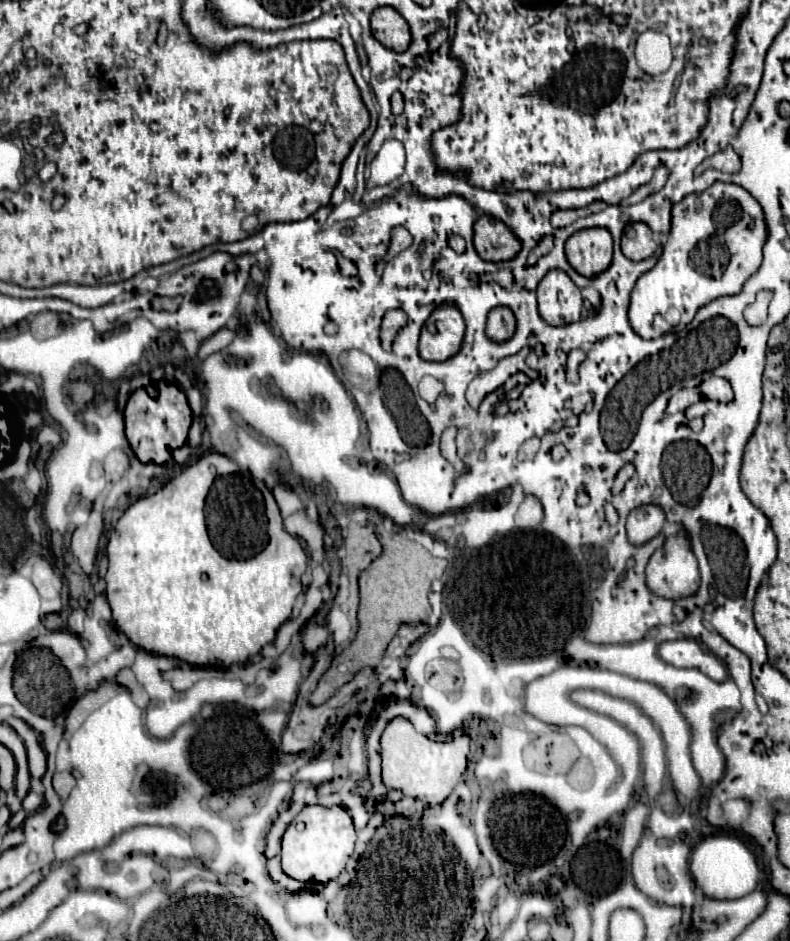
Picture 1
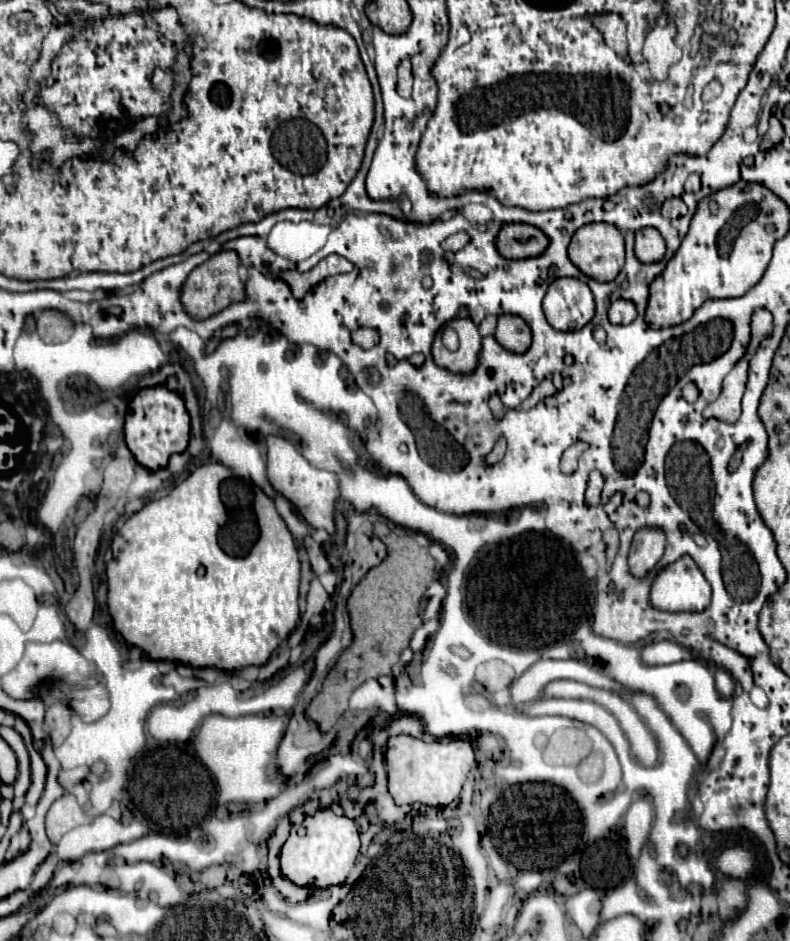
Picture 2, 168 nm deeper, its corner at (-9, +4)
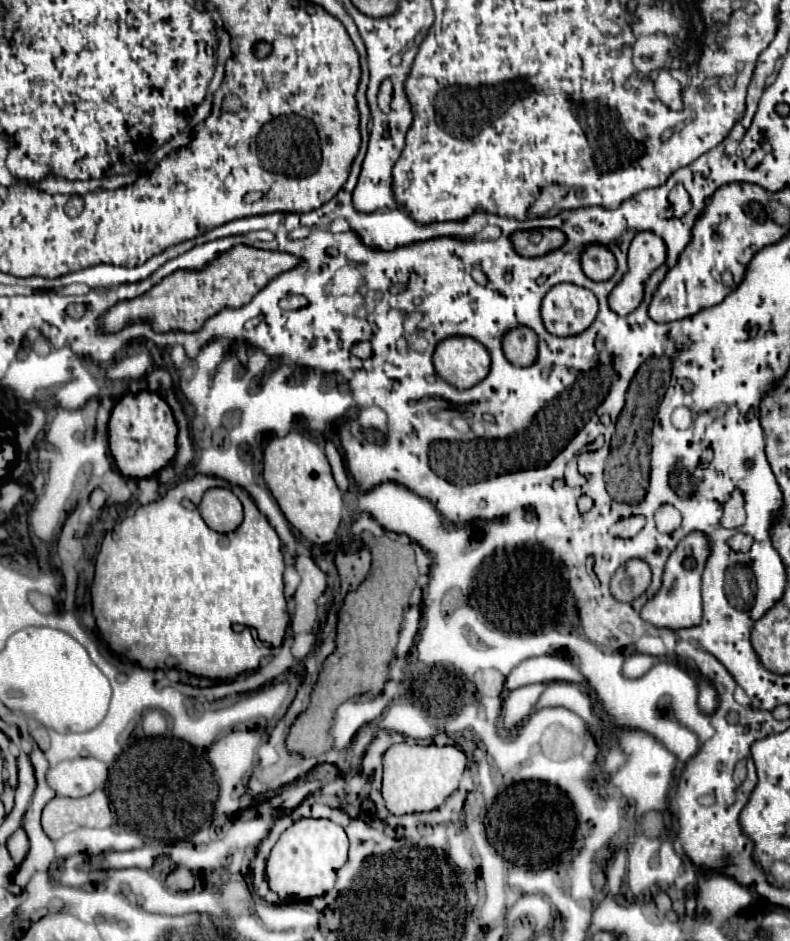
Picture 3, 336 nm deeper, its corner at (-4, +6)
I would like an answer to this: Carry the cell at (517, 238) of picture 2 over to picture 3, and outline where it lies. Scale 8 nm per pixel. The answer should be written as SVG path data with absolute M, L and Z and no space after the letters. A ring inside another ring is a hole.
M525 230L511 236L513 248L521 256L543 256L565 244L565 234L561 230Z

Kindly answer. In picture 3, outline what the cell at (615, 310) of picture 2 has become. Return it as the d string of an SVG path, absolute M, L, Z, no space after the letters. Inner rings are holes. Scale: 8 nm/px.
M639 232L629 246L629 270L621 278L621 282L609 294L609 306L619 316L633 312L643 298L645 280L665 264L667 250L661 236L653 232Z

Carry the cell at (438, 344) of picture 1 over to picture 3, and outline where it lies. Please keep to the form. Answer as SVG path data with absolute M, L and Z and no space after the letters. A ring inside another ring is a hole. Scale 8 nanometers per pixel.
M453 336L435 348L433 364L445 382L465 390L489 374L491 356L481 342L469 336Z

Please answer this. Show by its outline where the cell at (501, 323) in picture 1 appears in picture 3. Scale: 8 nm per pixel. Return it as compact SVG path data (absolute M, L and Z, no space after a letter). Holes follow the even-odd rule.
M519 326L503 340L503 352L515 366L531 366L537 360L537 334L531 328Z

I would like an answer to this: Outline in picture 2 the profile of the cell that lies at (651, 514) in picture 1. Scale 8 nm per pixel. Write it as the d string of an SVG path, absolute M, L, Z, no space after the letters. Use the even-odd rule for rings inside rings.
M640 528L634 534L632 548L630 548L630 570L634 576L644 576L656 562L662 558L666 548L666 536L658 532L658 528Z

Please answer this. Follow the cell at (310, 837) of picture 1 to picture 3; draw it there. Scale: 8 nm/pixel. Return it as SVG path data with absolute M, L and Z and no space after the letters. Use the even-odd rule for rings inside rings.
M301 818L281 834L267 858L269 888L281 900L309 900L333 889L337 891L337 870L347 862L347 850L349 840L341 826L323 818Z

